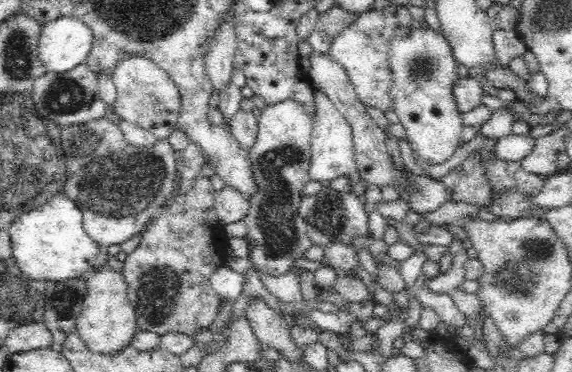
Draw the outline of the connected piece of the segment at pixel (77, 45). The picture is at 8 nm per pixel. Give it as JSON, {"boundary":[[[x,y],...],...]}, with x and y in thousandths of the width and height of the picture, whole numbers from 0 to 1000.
{"boundary":[[[129,43],[96,48],[73,67],[66,159],[86,194],[117,194],[142,169],[161,132],[161,81]]]}

